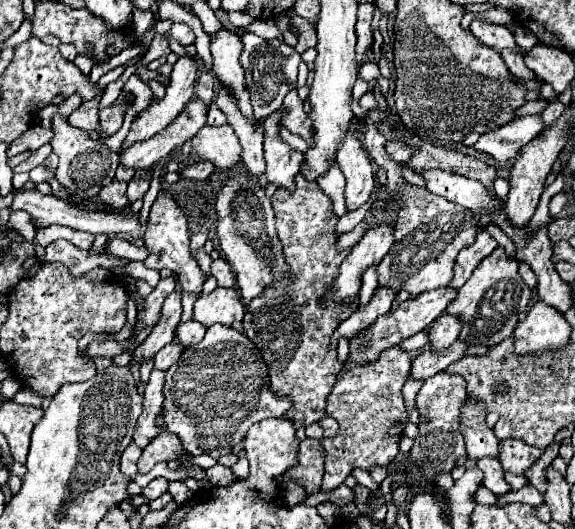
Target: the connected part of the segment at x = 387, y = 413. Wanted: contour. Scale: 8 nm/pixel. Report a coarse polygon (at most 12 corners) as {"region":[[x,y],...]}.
{"region":[[392,346],[342,368],[322,492],[396,458],[412,358]]}

